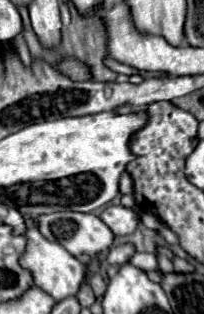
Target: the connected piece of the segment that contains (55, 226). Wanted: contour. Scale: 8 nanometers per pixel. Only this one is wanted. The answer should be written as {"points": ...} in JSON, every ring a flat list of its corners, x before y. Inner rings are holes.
{"points":[[51,213,37,217,39,231,53,243,63,245,71,255,95,255,113,245,115,235,93,213]]}

